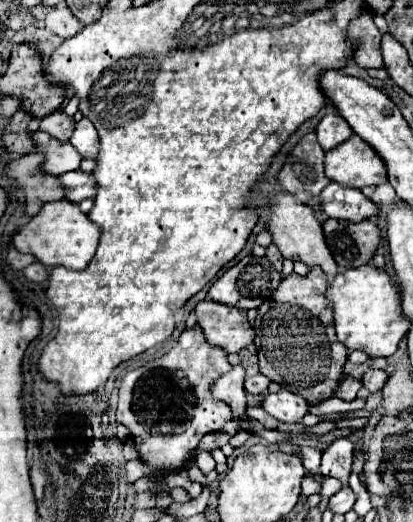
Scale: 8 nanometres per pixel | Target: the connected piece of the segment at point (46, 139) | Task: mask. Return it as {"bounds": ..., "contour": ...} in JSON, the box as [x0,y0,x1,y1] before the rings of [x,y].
{"bounds":[33,130,83,176],"contour":[[[41,130],[33,132],[33,138],[37,142],[35,152],[43,152],[47,156],[45,164],[41,164],[43,172],[53,174],[53,176],[61,176],[65,172],[71,172],[71,170],[79,168],[83,156],[71,144],[61,142],[61,140],[53,138],[53,136],[47,136]]]}

